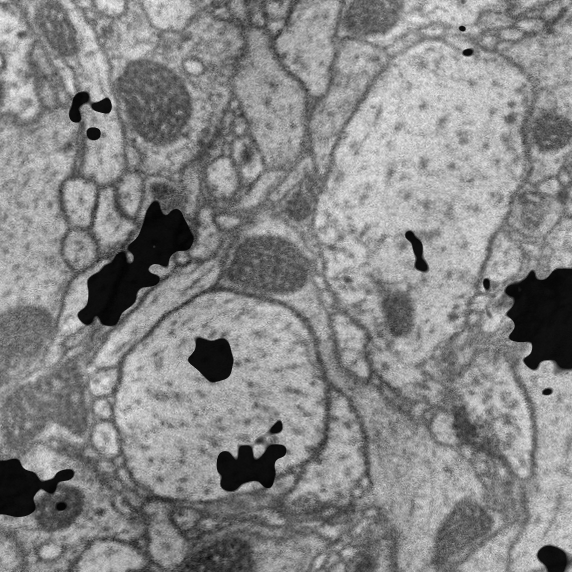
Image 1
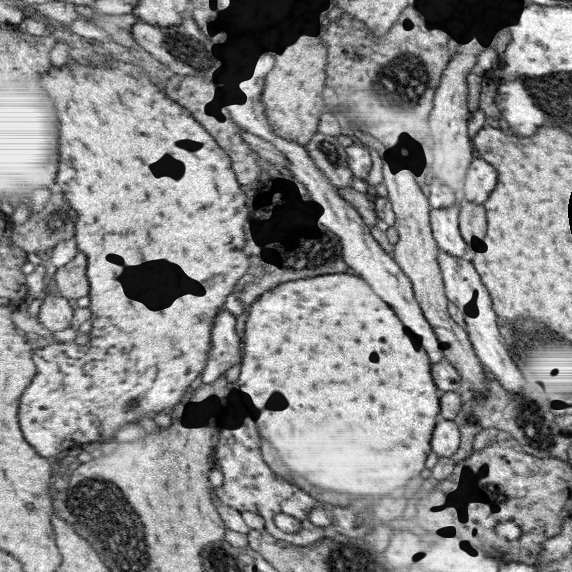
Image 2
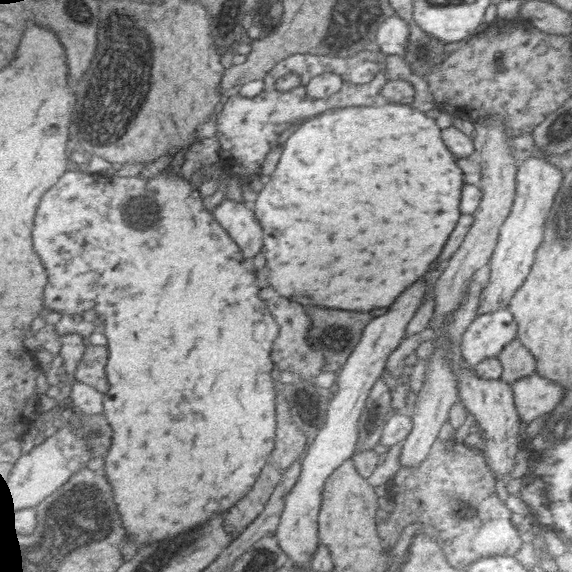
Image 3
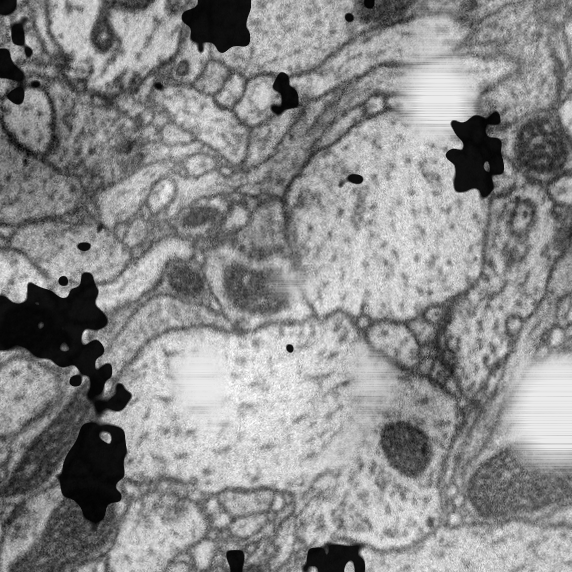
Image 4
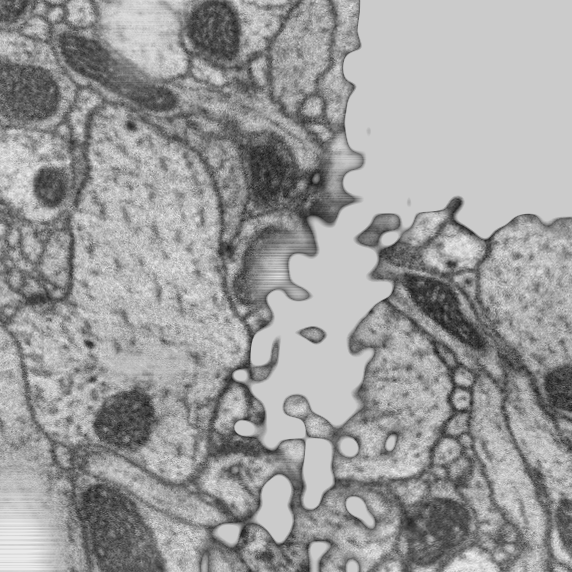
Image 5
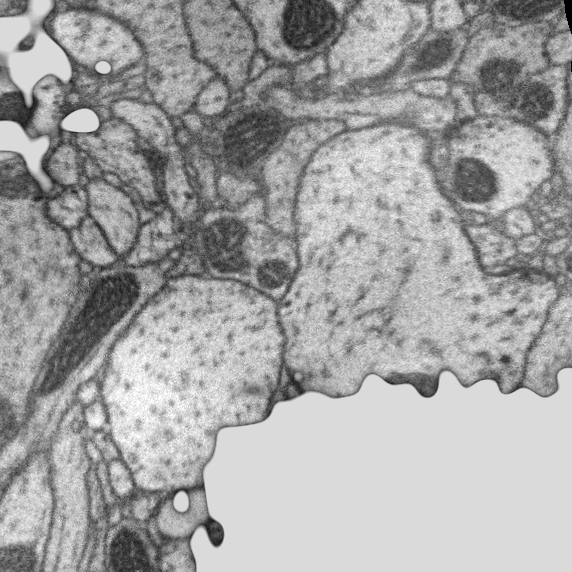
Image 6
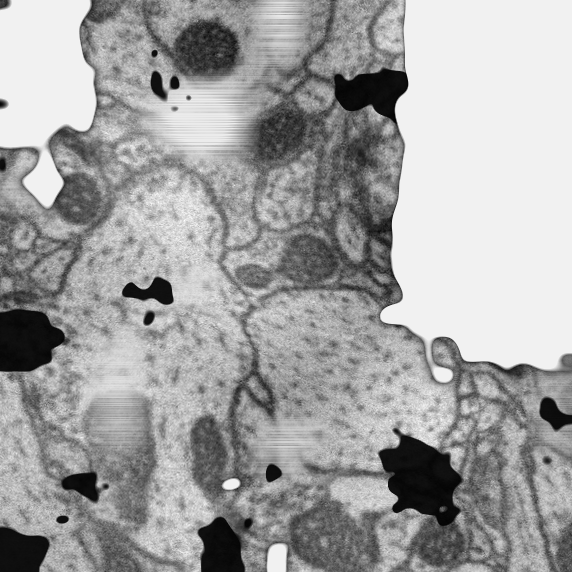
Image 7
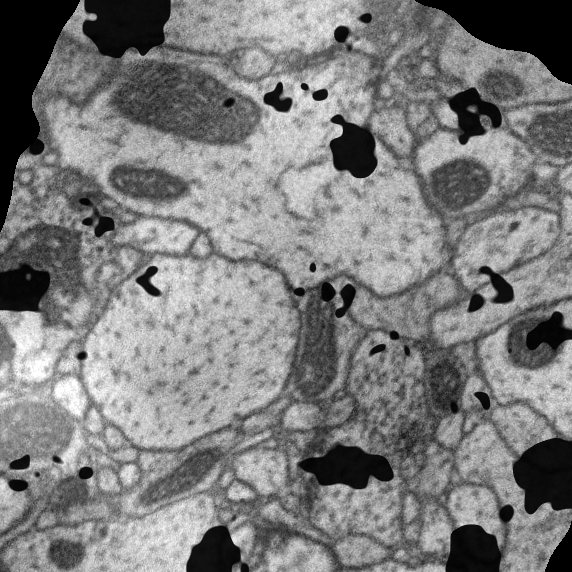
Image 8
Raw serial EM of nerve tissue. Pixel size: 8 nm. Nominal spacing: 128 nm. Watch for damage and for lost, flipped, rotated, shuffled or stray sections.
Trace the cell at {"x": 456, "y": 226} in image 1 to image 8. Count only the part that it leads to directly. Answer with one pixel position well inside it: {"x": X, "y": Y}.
{"x": 282, "y": 170}

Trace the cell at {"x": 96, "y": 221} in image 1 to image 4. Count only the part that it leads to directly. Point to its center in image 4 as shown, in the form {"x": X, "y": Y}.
{"x": 263, "y": 97}

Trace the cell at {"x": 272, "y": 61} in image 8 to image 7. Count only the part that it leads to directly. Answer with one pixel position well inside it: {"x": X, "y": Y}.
{"x": 74, "y": 459}

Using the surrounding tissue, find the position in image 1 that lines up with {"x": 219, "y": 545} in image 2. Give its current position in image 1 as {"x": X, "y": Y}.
{"x": 361, "y": 549}

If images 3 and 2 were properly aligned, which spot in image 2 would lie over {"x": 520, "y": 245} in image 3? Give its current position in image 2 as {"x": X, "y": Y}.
{"x": 489, "y": 334}

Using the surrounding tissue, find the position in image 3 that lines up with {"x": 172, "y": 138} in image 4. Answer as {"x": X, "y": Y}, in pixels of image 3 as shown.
{"x": 459, "y": 420}

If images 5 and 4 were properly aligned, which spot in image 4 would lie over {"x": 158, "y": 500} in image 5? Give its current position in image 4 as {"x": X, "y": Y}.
{"x": 494, "y": 431}

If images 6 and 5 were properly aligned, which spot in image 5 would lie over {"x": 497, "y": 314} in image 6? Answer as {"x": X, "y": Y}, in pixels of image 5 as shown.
{"x": 61, "y": 346}

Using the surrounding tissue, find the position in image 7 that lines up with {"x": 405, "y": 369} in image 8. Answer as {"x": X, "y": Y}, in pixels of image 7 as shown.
{"x": 282, "y": 177}

